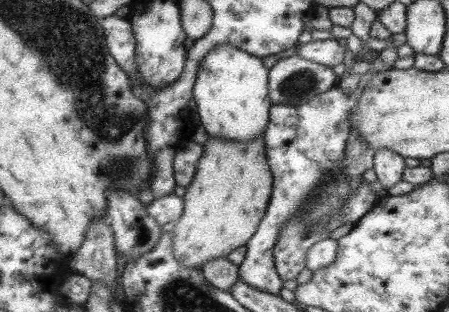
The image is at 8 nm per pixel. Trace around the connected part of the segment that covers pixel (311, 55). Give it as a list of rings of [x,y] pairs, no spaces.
[[[326,39],[297,44],[295,51],[305,60],[332,67],[343,62],[343,56],[345,56],[347,49],[346,46],[339,45],[337,40]]]

